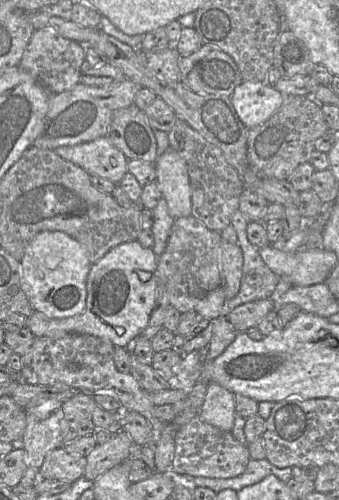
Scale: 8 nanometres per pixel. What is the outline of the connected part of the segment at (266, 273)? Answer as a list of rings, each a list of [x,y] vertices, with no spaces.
[[[237,210],[232,215],[230,224],[236,231],[238,238],[237,244],[240,246],[243,253],[243,269],[240,289],[232,299],[226,301],[226,313],[234,310],[236,307],[244,303],[270,298],[280,279],[280,277],[274,273],[262,260],[259,254],[259,247],[249,242],[246,233],[248,223],[249,221],[240,211]]]

